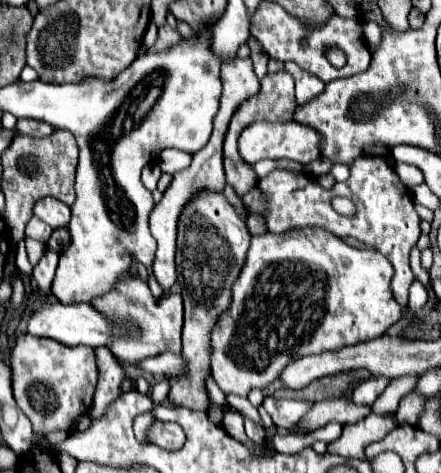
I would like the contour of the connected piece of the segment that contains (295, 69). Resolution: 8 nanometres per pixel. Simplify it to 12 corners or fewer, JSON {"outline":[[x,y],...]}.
{"outline":[[286,61],[296,81],[296,101],[310,101],[324,89],[316,75]]}

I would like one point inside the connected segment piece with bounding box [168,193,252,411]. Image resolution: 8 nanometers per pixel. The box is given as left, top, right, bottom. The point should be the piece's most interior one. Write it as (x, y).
(213, 240)

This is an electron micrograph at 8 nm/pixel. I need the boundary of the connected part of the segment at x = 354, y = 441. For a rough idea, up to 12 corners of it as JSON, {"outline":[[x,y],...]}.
{"outline":[[370,413],[346,425],[328,451],[364,457],[366,445],[384,439],[396,425],[390,415]]}

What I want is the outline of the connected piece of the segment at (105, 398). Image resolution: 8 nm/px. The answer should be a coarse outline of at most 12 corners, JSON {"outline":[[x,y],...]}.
{"outline":[[106,347],[96,349],[98,387],[90,417],[100,417],[122,393],[122,367]]}

